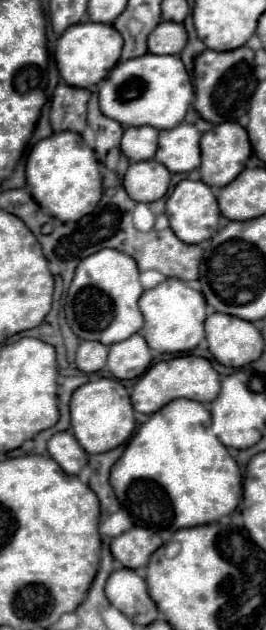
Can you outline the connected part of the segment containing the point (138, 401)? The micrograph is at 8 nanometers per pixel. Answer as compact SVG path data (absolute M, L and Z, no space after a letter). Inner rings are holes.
M185 355L185 357L175 357L175 359L169 359L169 361L159 361L145 375L141 375L139 381L133 387L131 403L133 403L135 411L151 415L151 413L159 411L163 405L167 405L169 401L179 399L179 397L193 399L193 401L199 401L199 403L213 401L217 397L219 389L221 389L219 375L211 367L211 363L203 357Z

